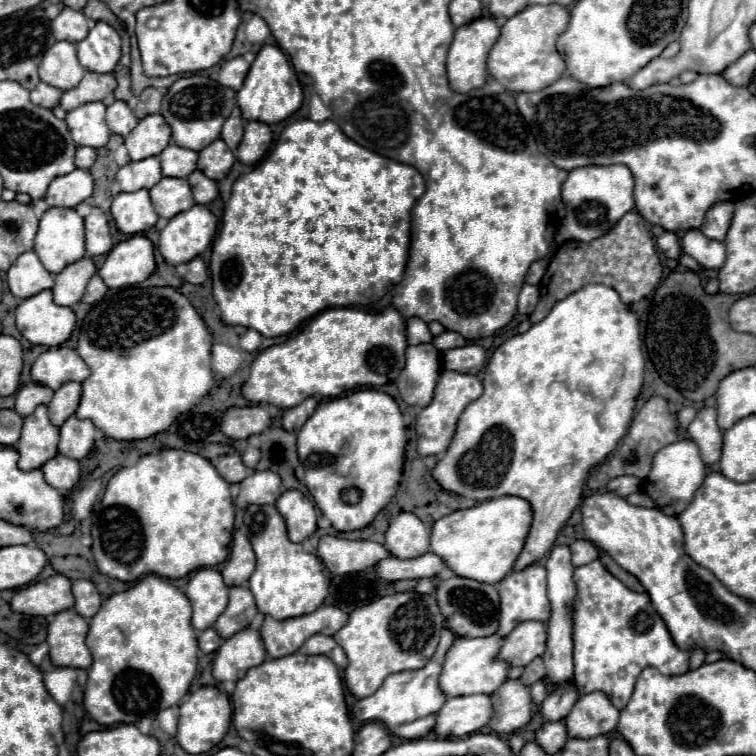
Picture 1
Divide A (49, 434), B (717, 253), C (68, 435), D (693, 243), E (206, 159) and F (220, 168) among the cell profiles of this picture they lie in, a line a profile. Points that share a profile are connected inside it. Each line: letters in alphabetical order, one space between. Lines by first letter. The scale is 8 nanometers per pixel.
A
B D
C
E F

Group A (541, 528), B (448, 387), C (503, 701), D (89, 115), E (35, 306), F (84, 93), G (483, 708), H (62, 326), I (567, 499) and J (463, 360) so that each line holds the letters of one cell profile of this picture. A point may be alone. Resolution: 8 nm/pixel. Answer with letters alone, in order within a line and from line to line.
A I
B
C
D
E H
F
G
J

